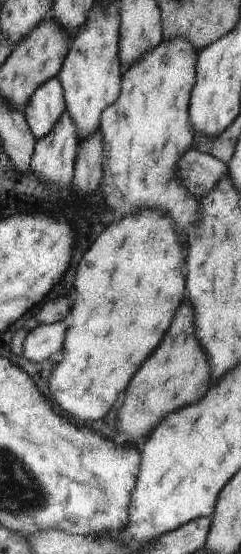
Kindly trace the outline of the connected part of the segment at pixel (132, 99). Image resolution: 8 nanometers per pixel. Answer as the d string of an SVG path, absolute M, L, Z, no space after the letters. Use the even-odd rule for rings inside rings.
M173 37L169 40L162 38L157 46L143 53L132 67L123 71L123 90L120 91L119 98L105 107L100 116L104 142L102 172L105 174L102 189L107 204L111 208L123 208L127 214L143 206L165 211L176 222L180 236L184 238L192 231L192 224L198 219L199 199L191 195L184 187L184 182L176 176L176 164L185 151L193 148L195 134L190 112L198 58L196 46L185 37Z

